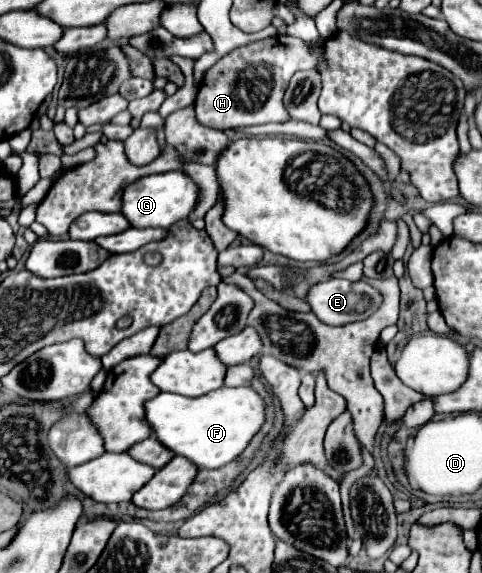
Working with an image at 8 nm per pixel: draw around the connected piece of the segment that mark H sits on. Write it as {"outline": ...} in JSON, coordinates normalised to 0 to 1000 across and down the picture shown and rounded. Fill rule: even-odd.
{"outline":[[[577,61],[498,80],[481,87],[477,94],[461,98],[423,129],[423,140],[415,147],[415,157],[402,178],[407,209],[448,227],[531,220],[531,216],[556,216],[556,213],[598,213],[602,202],[593,199],[593,188],[585,182],[589,157],[610,126],[647,122],[658,117],[658,108],[658,101],[645,94],[635,75],[598,61]],[[544,112],[552,115],[548,119],[552,129],[560,126],[556,136],[531,136],[523,143],[510,143],[510,140],[502,143],[502,133],[510,133],[523,122],[539,122]]]}

